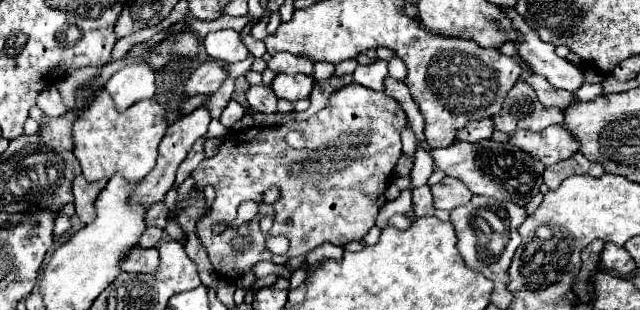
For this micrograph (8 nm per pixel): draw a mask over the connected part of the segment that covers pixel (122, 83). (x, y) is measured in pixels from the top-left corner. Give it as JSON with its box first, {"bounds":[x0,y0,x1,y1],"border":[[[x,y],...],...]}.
{"bounds":[105,60,157,110],"border":[[[135,60],[115,72],[105,82],[107,92],[115,100],[115,106],[119,110],[127,110],[131,104],[153,98],[157,86],[155,86],[155,70],[145,60]]]}

